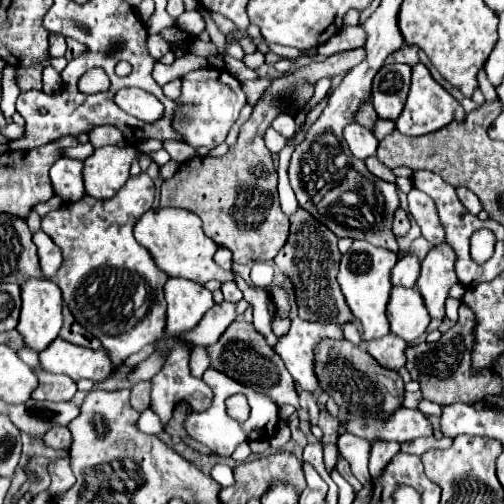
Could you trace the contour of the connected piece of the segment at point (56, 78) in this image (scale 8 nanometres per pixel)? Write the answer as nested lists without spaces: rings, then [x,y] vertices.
[[[53,66],[45,68],[45,72],[42,73],[42,82],[42,90],[45,94],[59,94],[61,92],[61,86],[63,86],[61,74]]]

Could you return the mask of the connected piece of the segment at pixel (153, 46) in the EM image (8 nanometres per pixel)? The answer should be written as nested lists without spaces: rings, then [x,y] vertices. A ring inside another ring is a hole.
[[[151,34],[149,36],[149,52],[151,56],[155,56],[155,60],[163,54],[167,54],[171,48],[169,48],[169,42],[161,36],[161,34]]]

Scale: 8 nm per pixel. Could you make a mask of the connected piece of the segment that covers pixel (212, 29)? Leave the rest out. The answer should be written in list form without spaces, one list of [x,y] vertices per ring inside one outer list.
[[[199,7],[199,12],[207,24],[206,30],[209,32],[211,41],[216,45],[218,54],[222,54],[225,50],[225,35],[220,33],[217,25],[215,25],[215,22],[211,19],[210,13],[206,9]]]

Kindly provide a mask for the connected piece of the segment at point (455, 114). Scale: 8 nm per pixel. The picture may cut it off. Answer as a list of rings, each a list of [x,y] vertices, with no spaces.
[[[417,64],[413,68],[413,80],[411,80],[411,90],[409,90],[405,110],[401,112],[401,116],[397,120],[397,130],[407,136],[423,136],[423,134],[441,130],[443,126],[451,124],[453,120],[463,120],[463,118],[465,118],[463,106],[441,84],[437,84],[433,80],[433,76],[425,64]]]

